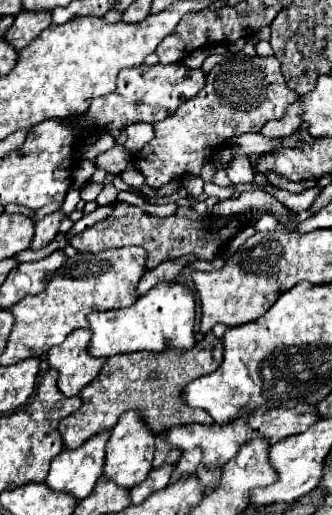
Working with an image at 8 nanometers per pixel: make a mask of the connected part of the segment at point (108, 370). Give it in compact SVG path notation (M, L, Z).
M208 332L190 350L172 348L164 352L132 352L126 356L120 354L120 356L108 358L100 376L80 392L82 408L70 414L68 418L60 420L58 430L62 434L66 448L70 450L78 448L90 436L102 430L112 430L118 418L128 410L138 410L154 434L160 434L170 430L172 426L178 426L170 422L212 424L210 414L206 414L204 410L188 408L188 404L182 398L182 392L184 392L184 386L188 386L188 382L204 374L210 374L220 366L224 358L222 348L224 348L222 340L216 338L212 332Z

